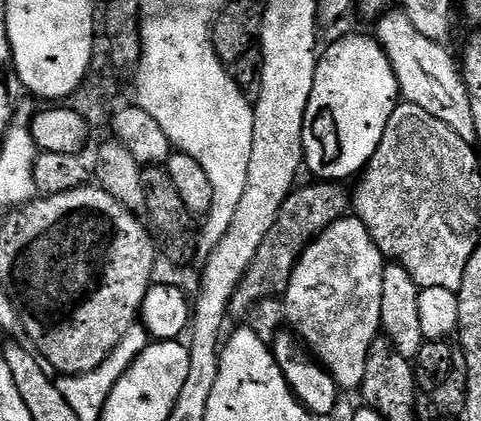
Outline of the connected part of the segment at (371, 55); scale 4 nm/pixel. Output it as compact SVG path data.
M350 34L347 38L338 38L330 47L321 51L316 76L312 84L312 96L304 116L302 133L302 157L305 169L314 173L315 179L323 182L345 183L345 178L353 179L361 175L370 158L376 152L384 136L384 128L398 107L400 91L396 72L388 60L377 37L366 34Z

